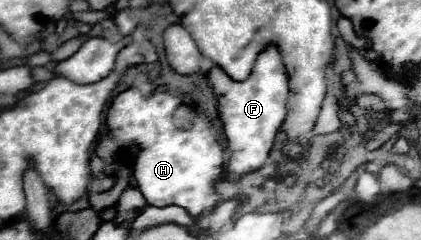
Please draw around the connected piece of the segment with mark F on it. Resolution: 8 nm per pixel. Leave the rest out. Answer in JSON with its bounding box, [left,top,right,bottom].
[207,45,289,179]

